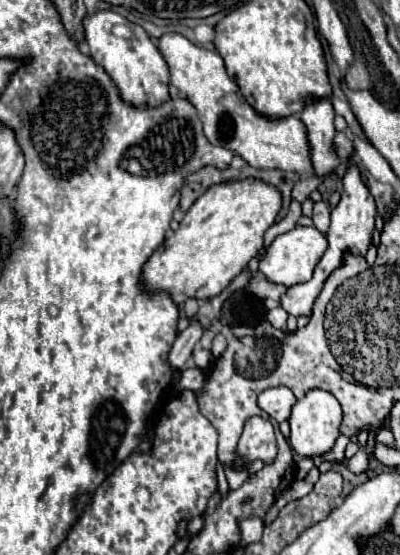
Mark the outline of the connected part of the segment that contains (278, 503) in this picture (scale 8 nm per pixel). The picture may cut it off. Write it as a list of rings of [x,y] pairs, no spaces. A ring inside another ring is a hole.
[[[313,466],[308,475],[302,481],[295,480],[288,489],[282,492],[282,495],[276,499],[275,503],[264,515],[264,524],[270,524],[278,516],[279,511],[290,501],[300,499],[312,491],[314,485],[320,477],[318,467]]]

